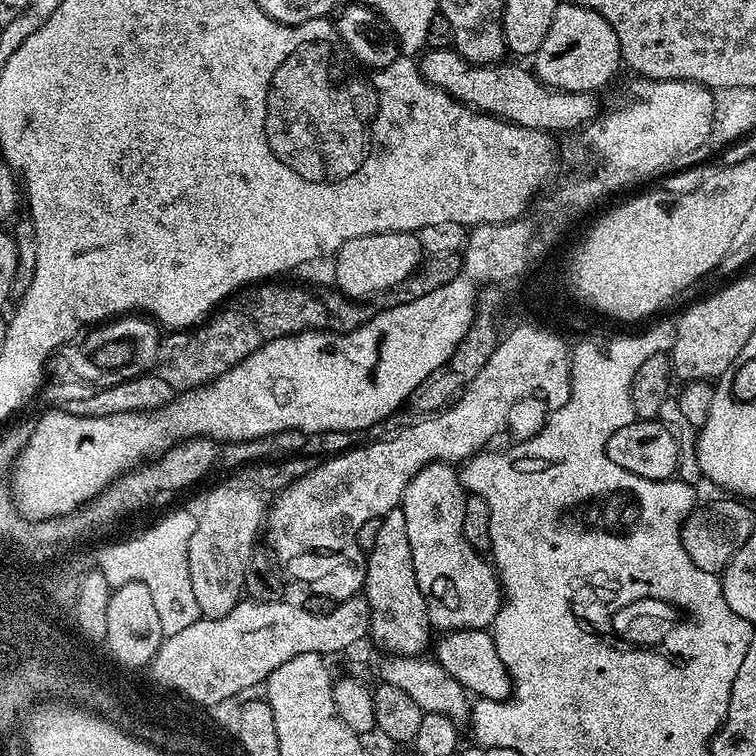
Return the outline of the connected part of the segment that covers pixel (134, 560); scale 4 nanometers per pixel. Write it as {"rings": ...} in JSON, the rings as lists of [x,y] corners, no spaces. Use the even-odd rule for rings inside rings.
{"rings":[[[172,512],[169,516],[162,517],[153,528],[130,537],[125,544],[99,549],[104,560],[108,560],[108,584],[114,578],[127,580],[128,583],[144,583],[148,580],[145,586],[150,590],[150,598],[154,598],[154,607],[158,610],[158,618],[162,618],[165,636],[178,634],[178,630],[186,630],[186,626],[202,616],[197,599],[194,598],[193,587],[190,586],[190,570],[185,564],[185,552],[195,526],[196,516],[192,512]]]}

